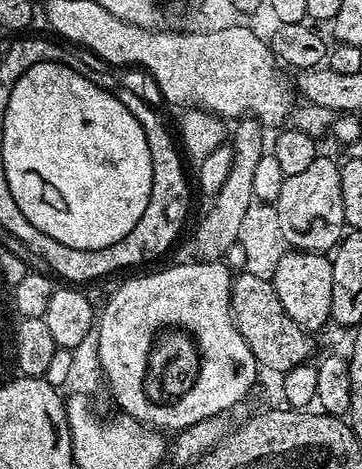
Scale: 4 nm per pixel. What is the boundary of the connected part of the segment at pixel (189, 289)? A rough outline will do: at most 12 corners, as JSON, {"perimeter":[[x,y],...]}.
{"perimeter":[[223,259],[128,280],[99,309],[121,413],[181,430],[258,365]]}

